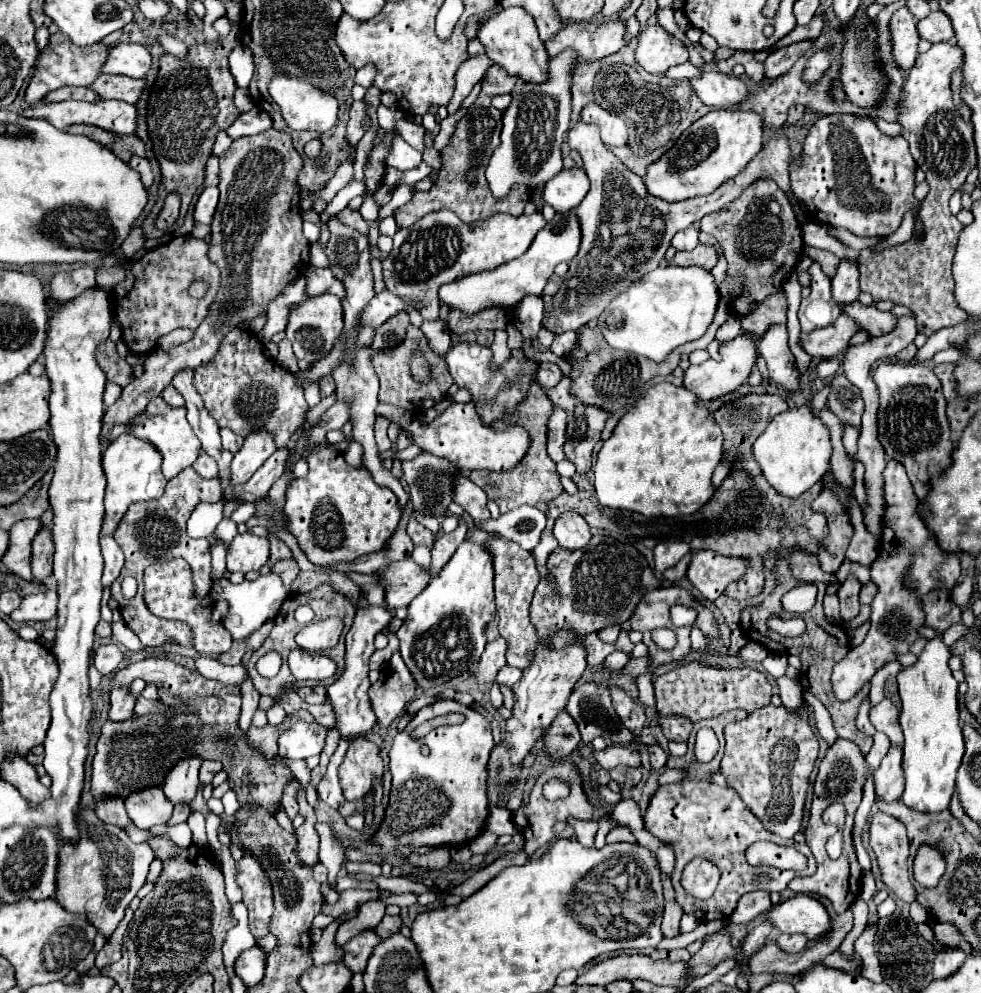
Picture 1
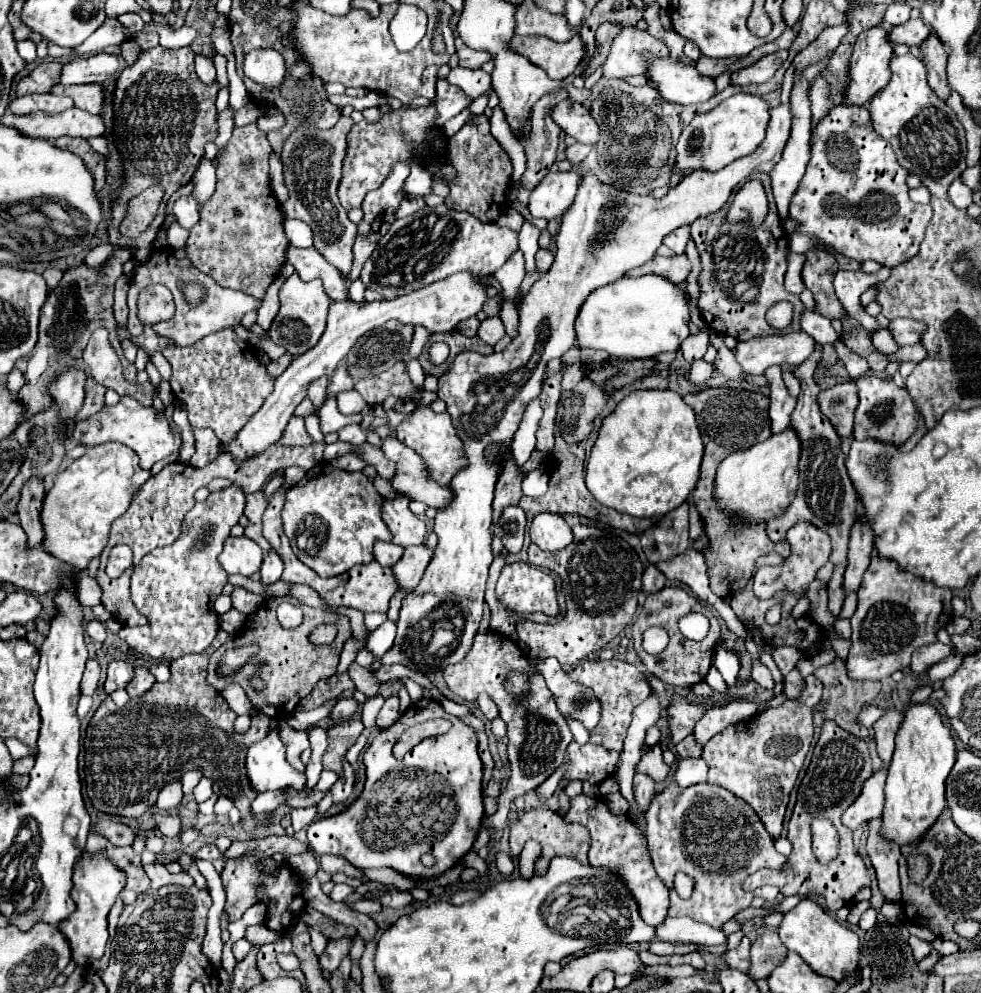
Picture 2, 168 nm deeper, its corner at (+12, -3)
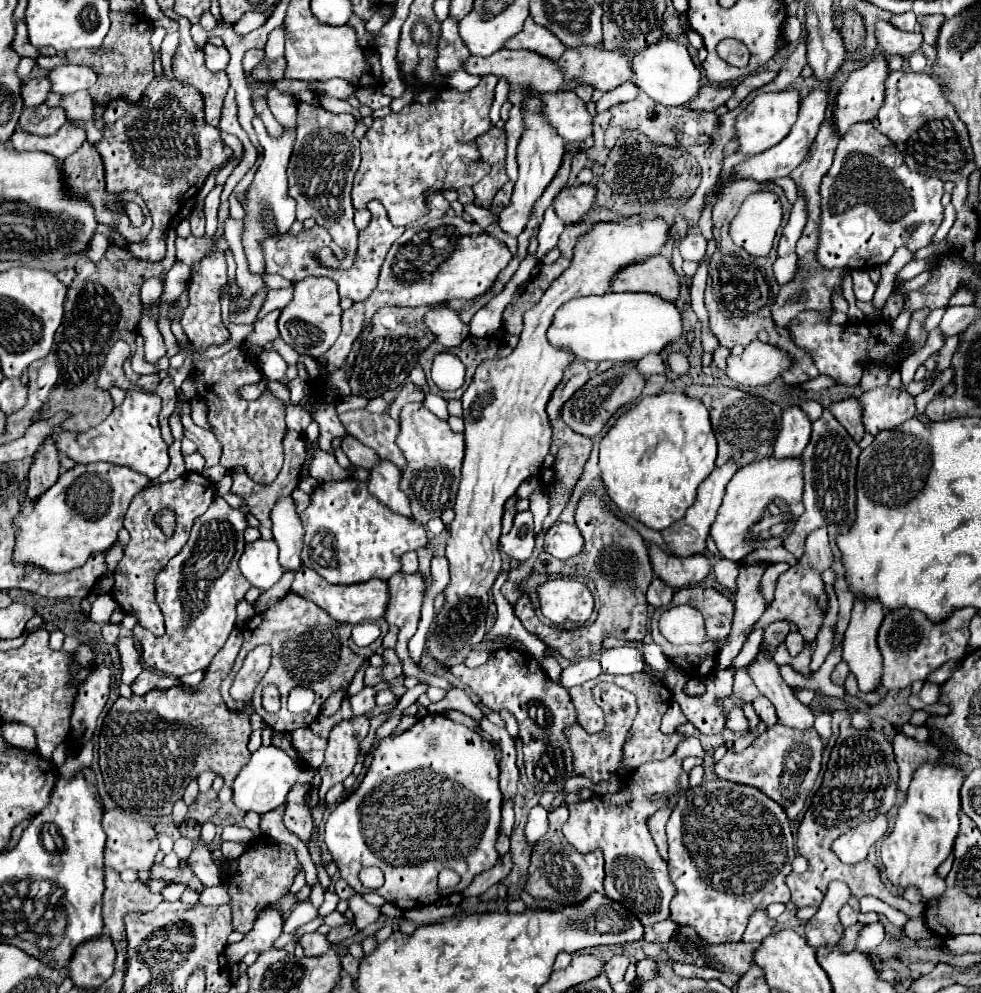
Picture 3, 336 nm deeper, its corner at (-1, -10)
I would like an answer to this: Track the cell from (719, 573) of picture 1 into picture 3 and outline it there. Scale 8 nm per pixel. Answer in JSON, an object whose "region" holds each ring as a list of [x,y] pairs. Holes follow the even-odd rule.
{"region":[[[650,546],[650,562],[654,574],[672,588],[686,588],[702,582],[710,574],[710,562],[704,554],[690,558],[674,558],[662,552],[658,546]]]}

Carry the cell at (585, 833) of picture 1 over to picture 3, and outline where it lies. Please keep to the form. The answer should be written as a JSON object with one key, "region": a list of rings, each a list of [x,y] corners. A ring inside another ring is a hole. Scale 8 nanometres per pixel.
{"region":[[[684,738],[676,752],[670,758],[648,762],[636,768],[626,788],[618,794],[602,794],[592,796],[584,800],[582,804],[570,804],[570,818],[564,824],[562,832],[566,840],[576,850],[596,850],[600,848],[604,852],[606,860],[606,878],[604,878],[604,890],[612,900],[622,902],[644,926],[662,922],[670,916],[670,900],[672,894],[676,894],[672,880],[668,878],[668,864],[658,854],[658,848],[646,828],[646,820],[650,814],[654,814],[658,808],[666,804],[666,800],[650,802],[648,796],[652,794],[672,794],[676,790],[688,788],[688,774],[682,770],[682,760],[686,756],[704,756],[704,750],[700,746],[698,738]]]}

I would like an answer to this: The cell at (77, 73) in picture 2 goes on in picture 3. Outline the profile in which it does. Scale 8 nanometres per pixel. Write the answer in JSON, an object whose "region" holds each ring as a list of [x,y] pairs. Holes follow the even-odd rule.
{"region":[[[66,64],[66,66],[58,66],[48,74],[50,82],[52,82],[52,90],[56,94],[72,94],[76,90],[84,90],[90,88],[96,82],[96,72],[88,66],[74,66],[74,64]]]}

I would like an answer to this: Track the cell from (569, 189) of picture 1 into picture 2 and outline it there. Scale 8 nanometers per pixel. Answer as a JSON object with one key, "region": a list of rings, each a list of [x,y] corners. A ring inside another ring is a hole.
{"region":[[[575,171],[547,173],[545,179],[531,191],[529,197],[531,215],[543,217],[547,221],[559,219],[571,207],[577,187],[579,187],[579,175]]]}

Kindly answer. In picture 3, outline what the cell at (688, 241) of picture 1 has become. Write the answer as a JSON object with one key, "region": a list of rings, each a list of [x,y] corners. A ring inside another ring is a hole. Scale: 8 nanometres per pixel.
{"region":[[[690,232],[682,242],[680,242],[680,254],[684,260],[694,260],[698,262],[704,252],[706,252],[706,240],[700,232]]]}

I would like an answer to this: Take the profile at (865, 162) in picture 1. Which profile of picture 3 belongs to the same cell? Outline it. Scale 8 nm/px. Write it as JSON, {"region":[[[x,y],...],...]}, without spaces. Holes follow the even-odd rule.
{"region":[[[858,122],[856,126],[850,126],[848,128],[848,134],[844,134],[838,142],[838,148],[836,148],[836,154],[834,154],[834,164],[832,168],[826,172],[826,176],[822,178],[822,184],[820,184],[820,196],[822,196],[822,212],[820,212],[820,246],[816,250],[816,260],[820,262],[820,266],[826,266],[826,268],[844,268],[844,270],[866,270],[866,268],[872,268],[872,266],[880,266],[880,262],[888,262],[890,256],[894,254],[896,248],[900,246],[906,246],[910,252],[916,252],[924,246],[930,244],[932,240],[932,234],[938,230],[938,226],[942,224],[942,218],[944,218],[944,208],[940,204],[940,198],[942,198],[942,182],[938,178],[932,178],[932,176],[926,176],[926,174],[918,174],[918,172],[912,172],[908,170],[908,166],[904,164],[904,158],[900,154],[900,150],[896,150],[896,146],[884,136],[880,134],[872,122]],[[910,226],[916,226],[914,232],[910,232],[908,228]]]}

